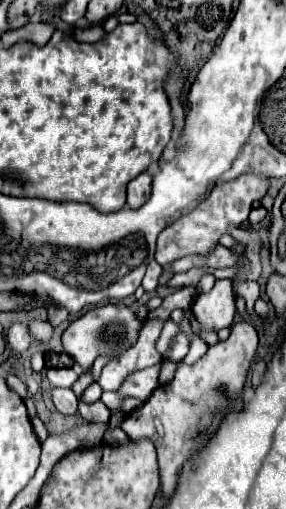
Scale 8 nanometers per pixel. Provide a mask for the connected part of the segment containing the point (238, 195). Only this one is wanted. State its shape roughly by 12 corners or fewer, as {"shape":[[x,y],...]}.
{"shape":[[268,177],[214,185],[158,235],[160,265],[208,257],[248,219]]}

